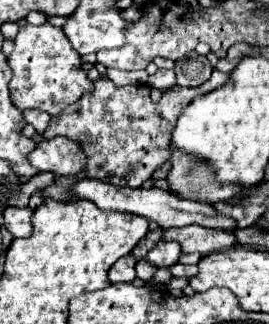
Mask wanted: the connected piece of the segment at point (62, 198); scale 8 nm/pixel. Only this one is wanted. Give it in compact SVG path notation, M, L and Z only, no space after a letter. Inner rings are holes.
M213 70L211 78L195 88L181 88L173 86L171 90L163 92L161 100L155 104L149 98L149 86L115 86L109 78L95 80L95 90L85 94L79 102L65 108L59 116L53 116L49 128L45 130L45 138L67 136L77 140L85 154L89 156L87 166L83 172L75 176L61 176L55 178L47 188L41 190L43 198L53 198L57 202L69 202L77 196L71 192L71 186L83 178L95 178L109 182L113 186L133 186L139 188L145 180L151 178L153 170L159 168L163 162L171 158L171 132L173 124L177 122L179 112L201 94L207 94L227 82L229 74ZM97 144L97 146L95 146Z

